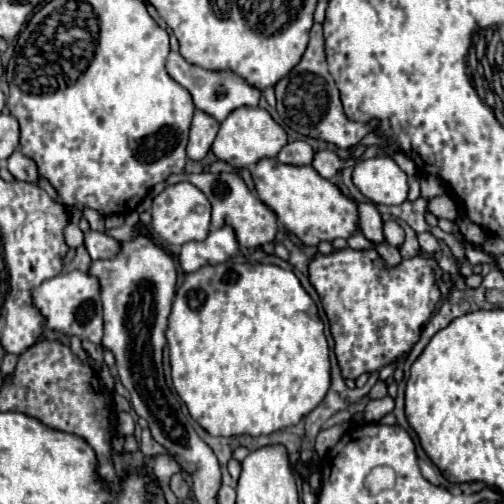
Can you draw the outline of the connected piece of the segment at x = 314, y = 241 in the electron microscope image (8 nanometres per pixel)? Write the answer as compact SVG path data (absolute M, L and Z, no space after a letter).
M262 158L252 166L250 174L260 200L268 204L278 214L284 228L296 234L304 244L318 246L322 240L332 242L334 238L348 238L358 230L356 204L330 180L324 180L312 166L288 166L280 164L276 158Z

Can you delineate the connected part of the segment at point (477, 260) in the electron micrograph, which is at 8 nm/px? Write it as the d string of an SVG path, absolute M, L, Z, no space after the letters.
M467 248L465 253L468 261L471 263L472 266L484 263L491 264L494 262L493 258L483 251L476 251L474 249Z

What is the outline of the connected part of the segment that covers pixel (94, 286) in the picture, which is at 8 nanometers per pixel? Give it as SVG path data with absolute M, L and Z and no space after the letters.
M72 270L60 274L34 290L34 304L48 320L48 328L64 332L66 336L80 336L94 344L102 338L102 302L100 302L100 280L88 272Z

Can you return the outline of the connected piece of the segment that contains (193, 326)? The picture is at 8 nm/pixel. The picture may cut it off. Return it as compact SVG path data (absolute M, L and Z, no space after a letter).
M226 260L188 274L176 290L166 340L172 384L190 416L210 436L260 436L294 426L324 400L330 388L328 342L318 308L294 272L280 266Z

